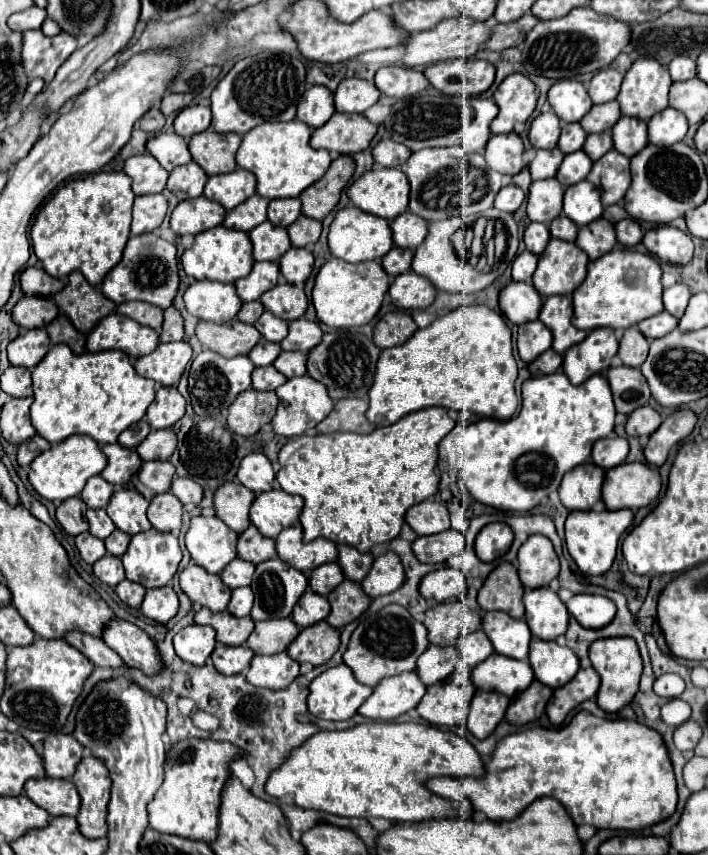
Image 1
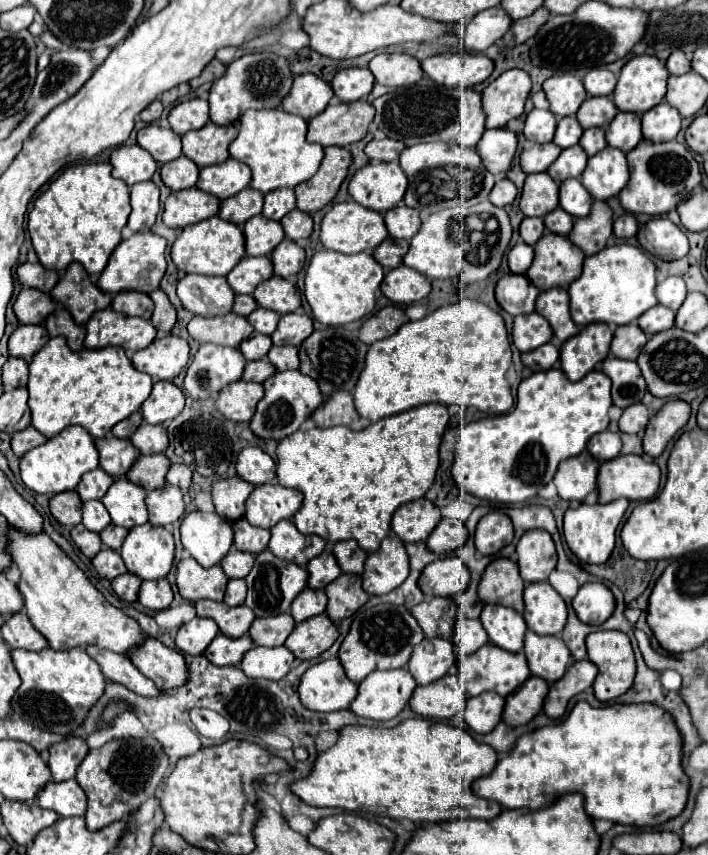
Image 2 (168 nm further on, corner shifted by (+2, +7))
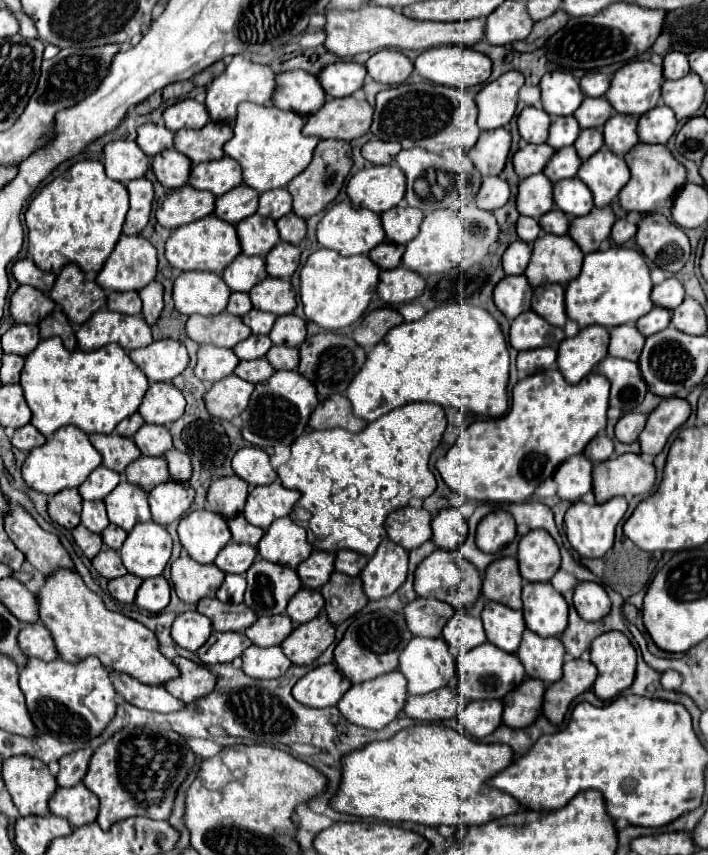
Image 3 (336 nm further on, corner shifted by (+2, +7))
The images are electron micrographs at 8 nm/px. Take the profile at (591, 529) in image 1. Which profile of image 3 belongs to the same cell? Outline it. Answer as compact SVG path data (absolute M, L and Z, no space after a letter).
M614 497L612 501L606 501L602 505L586 505L582 501L576 501L564 517L566 525L566 537L572 543L574 551L580 557L602 557L612 545L614 545L614 529L618 521L626 513L626 499L624 497Z

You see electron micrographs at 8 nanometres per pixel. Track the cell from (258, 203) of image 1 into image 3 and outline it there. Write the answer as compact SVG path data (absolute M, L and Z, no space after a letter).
M238 185L236 189L232 189L232 193L226 193L224 197L216 199L214 215L224 219L224 221L230 221L232 225L236 225L242 219L256 213L258 197L260 197L260 193L254 191L252 187Z

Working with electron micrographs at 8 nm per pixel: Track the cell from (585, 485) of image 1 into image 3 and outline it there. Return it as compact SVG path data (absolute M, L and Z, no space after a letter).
M584 455L570 457L558 467L554 481L558 485L558 497L574 503L592 489L592 463Z

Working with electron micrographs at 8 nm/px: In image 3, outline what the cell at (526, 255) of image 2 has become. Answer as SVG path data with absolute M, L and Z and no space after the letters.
M520 239L510 243L508 249L504 251L504 257L502 257L502 265L504 265L506 275L522 275L526 271L530 255L532 255L532 247L528 243L524 243Z

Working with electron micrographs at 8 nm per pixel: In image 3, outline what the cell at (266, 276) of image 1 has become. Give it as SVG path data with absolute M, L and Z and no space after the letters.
M240 253L222 273L222 279L232 291L250 291L264 277L266 277L264 259L248 257L244 253Z

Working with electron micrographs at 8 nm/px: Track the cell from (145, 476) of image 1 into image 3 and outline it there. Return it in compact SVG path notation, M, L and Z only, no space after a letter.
M138 457L136 461L132 461L132 465L128 465L124 473L130 483L142 487L146 493L170 479L164 457Z

